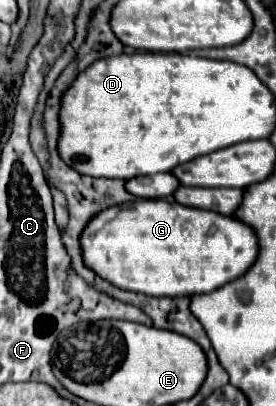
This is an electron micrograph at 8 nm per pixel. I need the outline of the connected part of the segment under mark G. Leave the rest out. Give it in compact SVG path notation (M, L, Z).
M139 200L97 212L81 234L85 266L113 286L147 296L209 294L239 278L257 260L255 232L217 212L165 200Z

